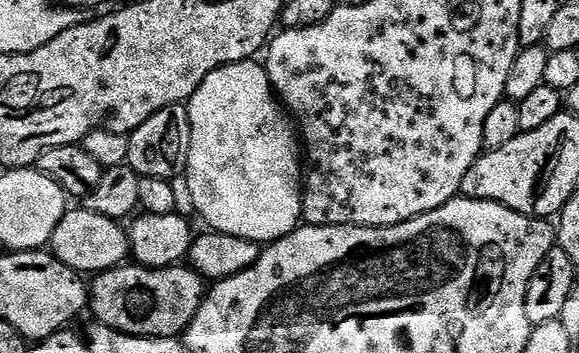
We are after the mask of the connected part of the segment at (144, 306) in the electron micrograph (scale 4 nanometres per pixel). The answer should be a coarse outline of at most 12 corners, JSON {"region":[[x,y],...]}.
{"region":[[121,265],[90,283],[95,322],[180,337],[206,294],[188,265]]}

